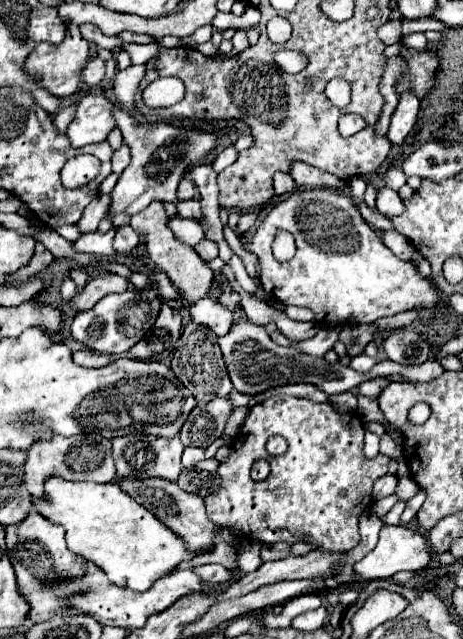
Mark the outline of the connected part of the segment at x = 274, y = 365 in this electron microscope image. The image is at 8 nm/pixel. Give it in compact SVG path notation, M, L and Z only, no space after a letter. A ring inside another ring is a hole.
M243 313L243 317L239 317L239 321L235 321L235 325L231 325L227 335L219 337L219 347L223 351L225 365L227 365L227 371L229 371L229 377L233 381L235 389L241 393L247 393L247 395L255 395L250 398L248 405L259 404L271 395L279 395L279 393L323 403L323 401L327 401L327 395L353 391L363 381L369 381L375 377L391 377L391 375L399 373L399 375L407 377L411 383L425 383L425 381L433 381L435 377L439 377L443 373L443 367L435 359L427 359L423 365L413 365L413 367L397 365L389 359L383 359L371 371L359 373L359 371L353 371L351 367L341 365L339 361L329 363L323 357L311 357L307 353L299 353L299 349L279 347L277 343L271 341L265 327L251 323L245 313ZM287 383L311 383L311 385L287 385ZM277 385L283 385L283 387L277 387Z

